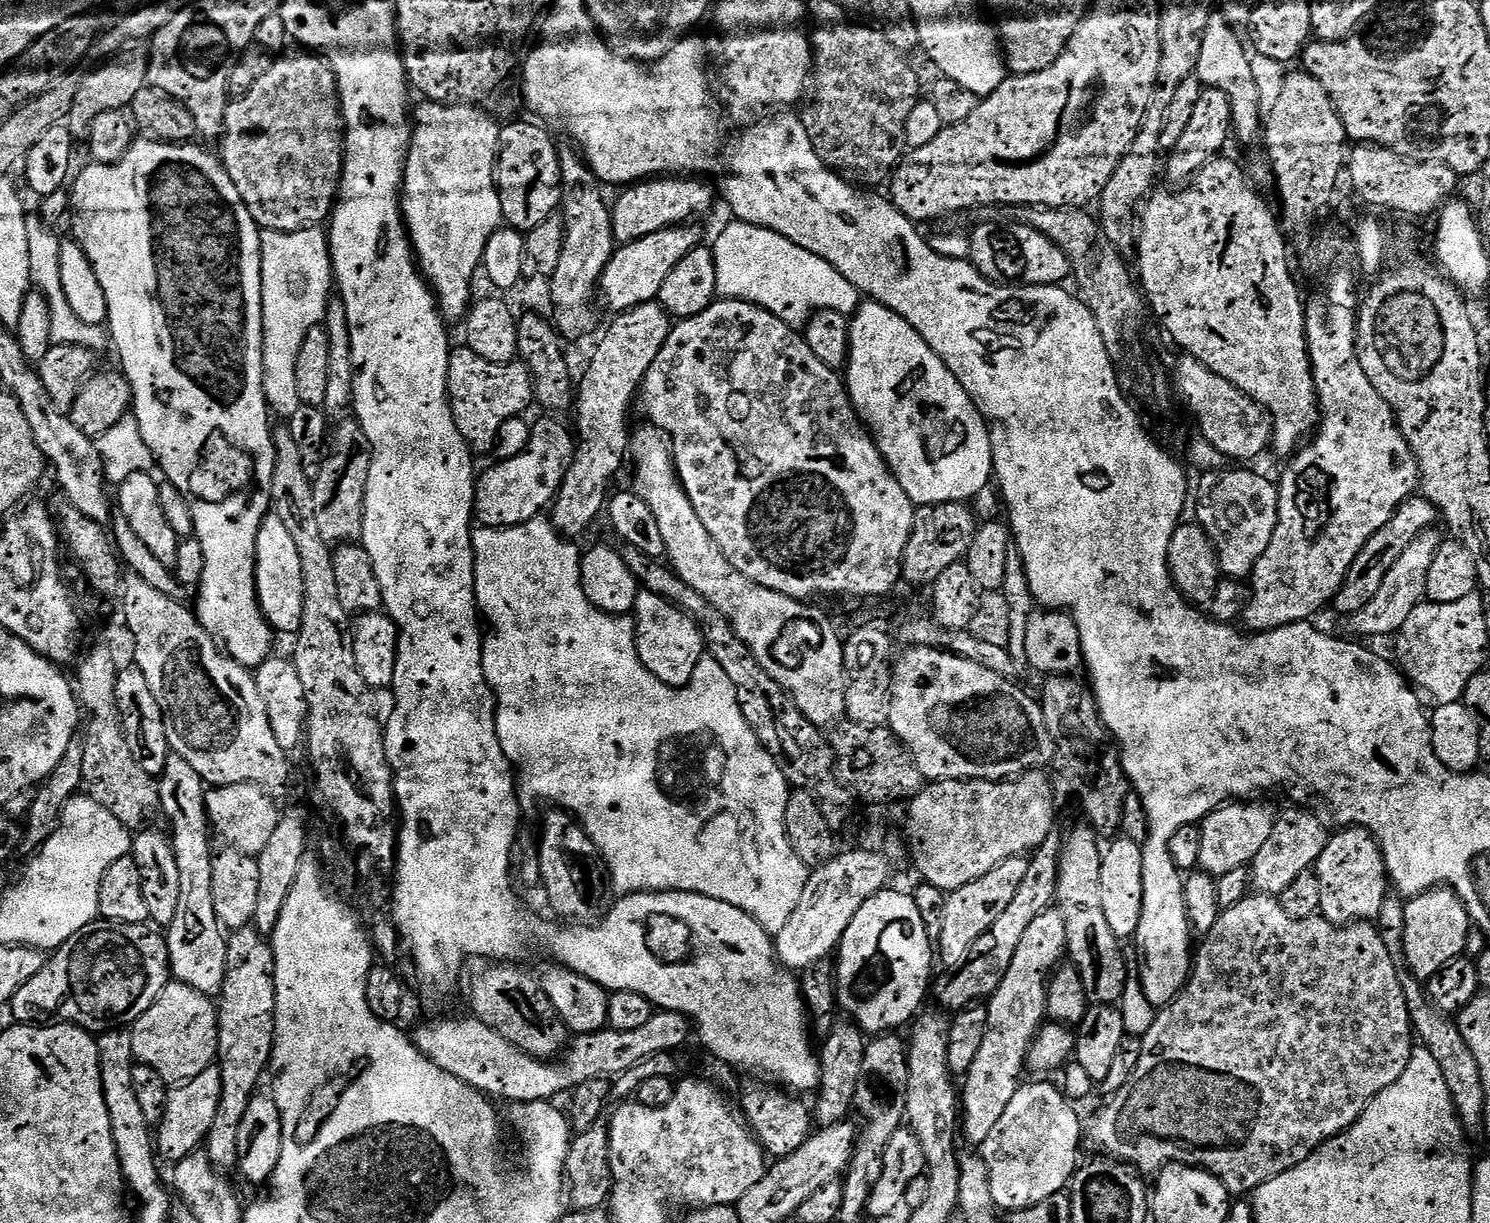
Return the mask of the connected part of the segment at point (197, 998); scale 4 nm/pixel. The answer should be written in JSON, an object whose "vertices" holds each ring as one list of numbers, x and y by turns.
{"vertices":[[170,982,162,990,162,994,142,1014,142,1018,134,1021,130,1028,132,1038,132,1054,137,1061,149,1064,164,1080,171,1082,187,1082,193,1080,202,1070,213,1067,220,1051,220,1017,217,1005,211,995,204,995,199,990,179,982]]}

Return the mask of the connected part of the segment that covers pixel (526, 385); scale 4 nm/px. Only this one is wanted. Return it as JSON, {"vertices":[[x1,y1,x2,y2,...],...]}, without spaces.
{"vertices":[[460,346,448,358,448,401,452,404,454,422,473,453,491,453,502,422,523,417,524,411,533,407,534,381,523,362,486,362,486,358,474,354,467,346]]}

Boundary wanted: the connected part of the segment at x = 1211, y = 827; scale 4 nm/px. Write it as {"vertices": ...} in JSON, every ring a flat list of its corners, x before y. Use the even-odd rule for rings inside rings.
{"vertices":[[1228,802,1213,808,1201,820,1198,844,1197,864,1204,872,1216,878,1230,873,1234,869,1249,865,1258,854,1258,850,1270,836,1275,817,1264,804,1240,804,1244,802]]}

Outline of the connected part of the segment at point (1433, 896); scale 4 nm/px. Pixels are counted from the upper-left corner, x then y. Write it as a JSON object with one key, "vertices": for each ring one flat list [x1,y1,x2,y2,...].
{"vertices":[[1437,886,1411,897,1404,906,1404,942,1402,953,1415,979,1428,981,1441,972,1446,965,1461,955,1468,944,1470,917,1464,908,1464,901,1451,887]]}

